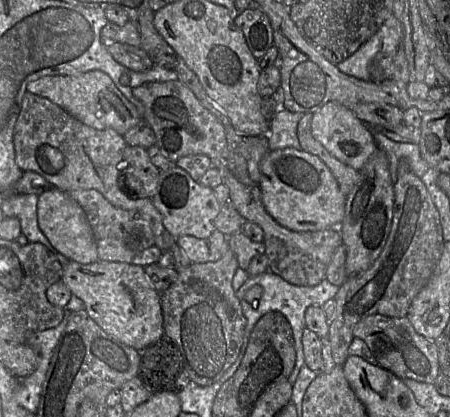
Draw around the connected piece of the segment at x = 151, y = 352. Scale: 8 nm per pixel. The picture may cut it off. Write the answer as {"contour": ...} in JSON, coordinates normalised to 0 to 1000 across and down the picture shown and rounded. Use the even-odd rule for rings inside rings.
{"contour":[[[364,806],[309,844],[304,902],[338,942],[389,940],[409,866],[393,827]]]}

